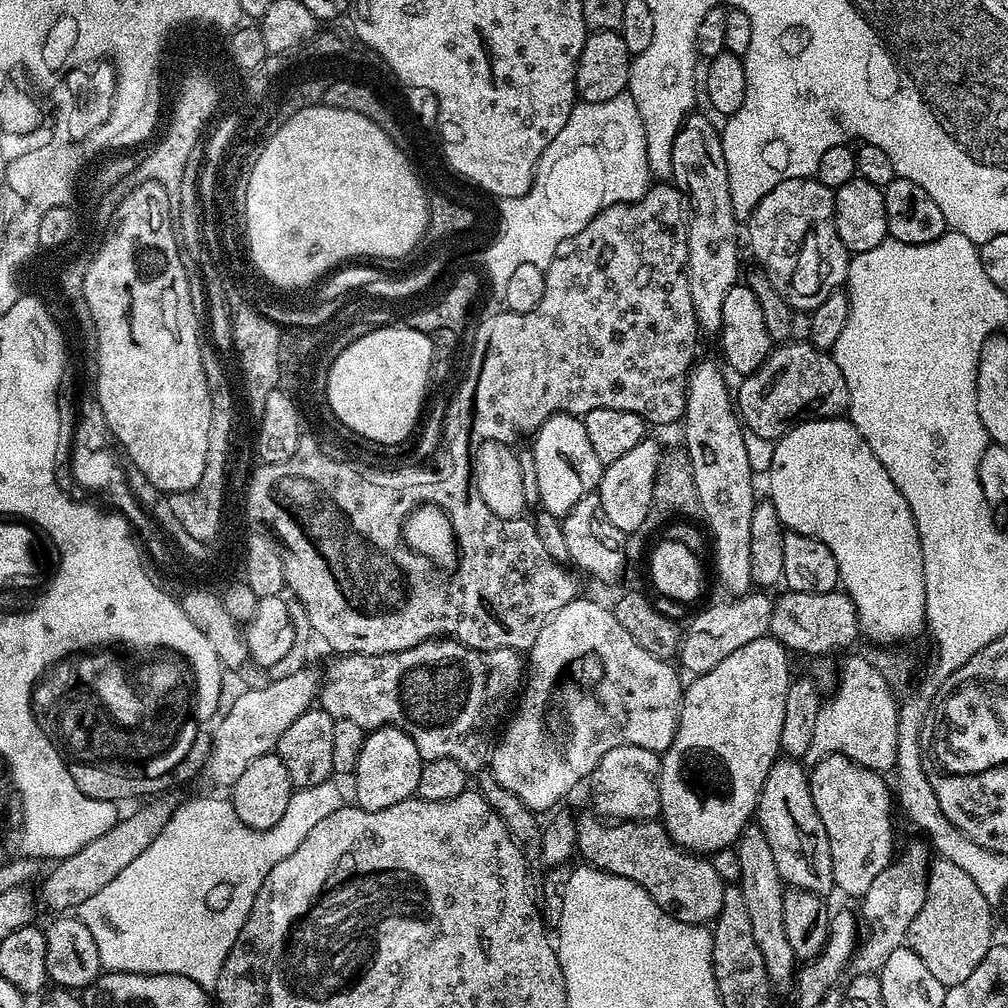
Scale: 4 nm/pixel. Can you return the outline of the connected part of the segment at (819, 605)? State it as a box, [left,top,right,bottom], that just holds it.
[769,590,860,656]

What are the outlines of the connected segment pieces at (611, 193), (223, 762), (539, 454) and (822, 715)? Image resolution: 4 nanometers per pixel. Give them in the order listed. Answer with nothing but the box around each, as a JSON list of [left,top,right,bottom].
[[502,94,650,269],[203,667,322,786],[530,412,602,517],[807,657,899,774]]

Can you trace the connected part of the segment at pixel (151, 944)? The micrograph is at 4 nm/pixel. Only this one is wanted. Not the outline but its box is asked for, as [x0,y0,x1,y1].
[78,782,342,989]

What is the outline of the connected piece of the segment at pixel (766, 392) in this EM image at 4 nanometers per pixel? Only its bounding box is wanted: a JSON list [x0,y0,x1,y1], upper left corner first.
[734,342,848,442]

